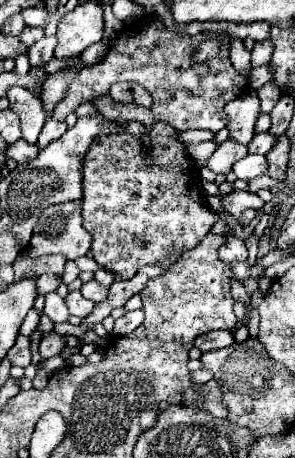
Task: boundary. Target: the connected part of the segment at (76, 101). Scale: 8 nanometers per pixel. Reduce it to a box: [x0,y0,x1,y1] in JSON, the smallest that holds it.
[52,16,248,132]

